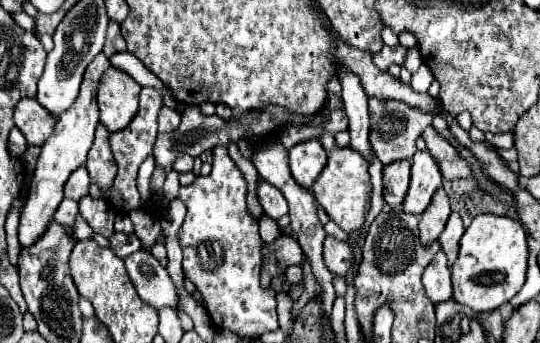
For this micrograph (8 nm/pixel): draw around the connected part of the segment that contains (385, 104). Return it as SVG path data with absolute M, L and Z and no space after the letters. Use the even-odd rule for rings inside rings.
M370 98L368 114L370 114L370 142L382 164L410 160L416 152L416 140L420 136L420 130L432 124L432 114L420 114L420 110L410 110L410 106L404 106L404 102L396 100Z

